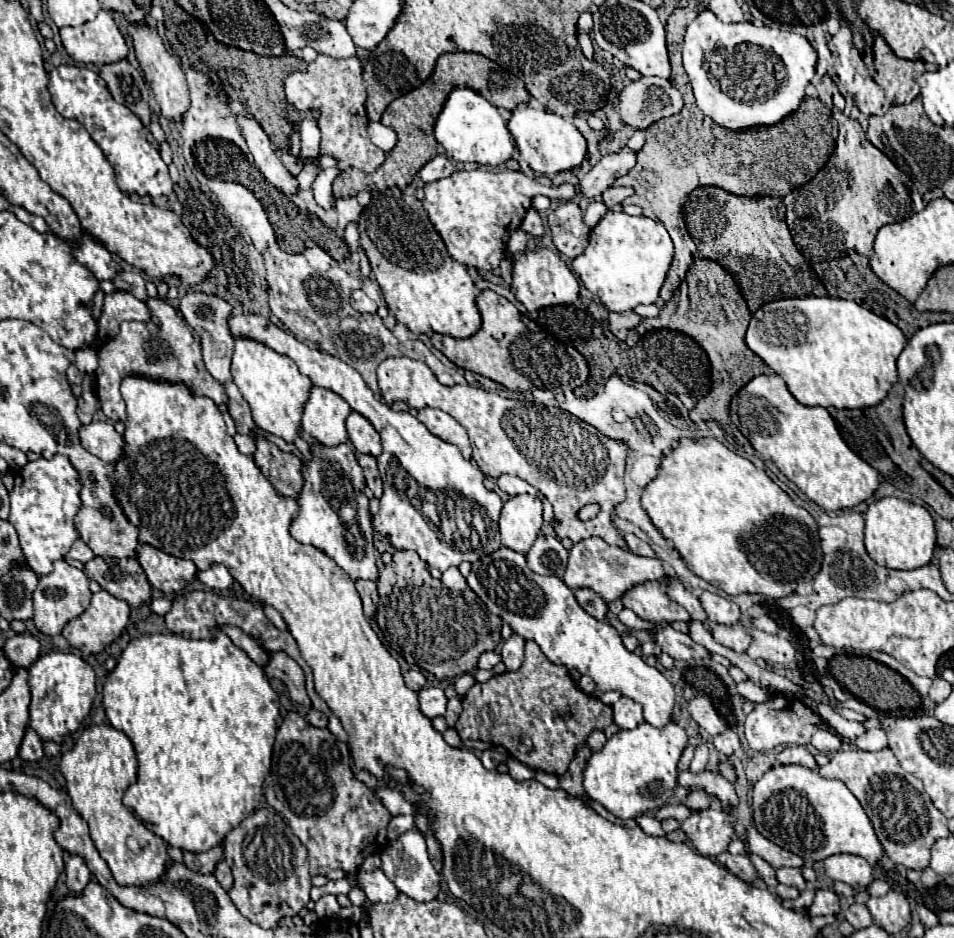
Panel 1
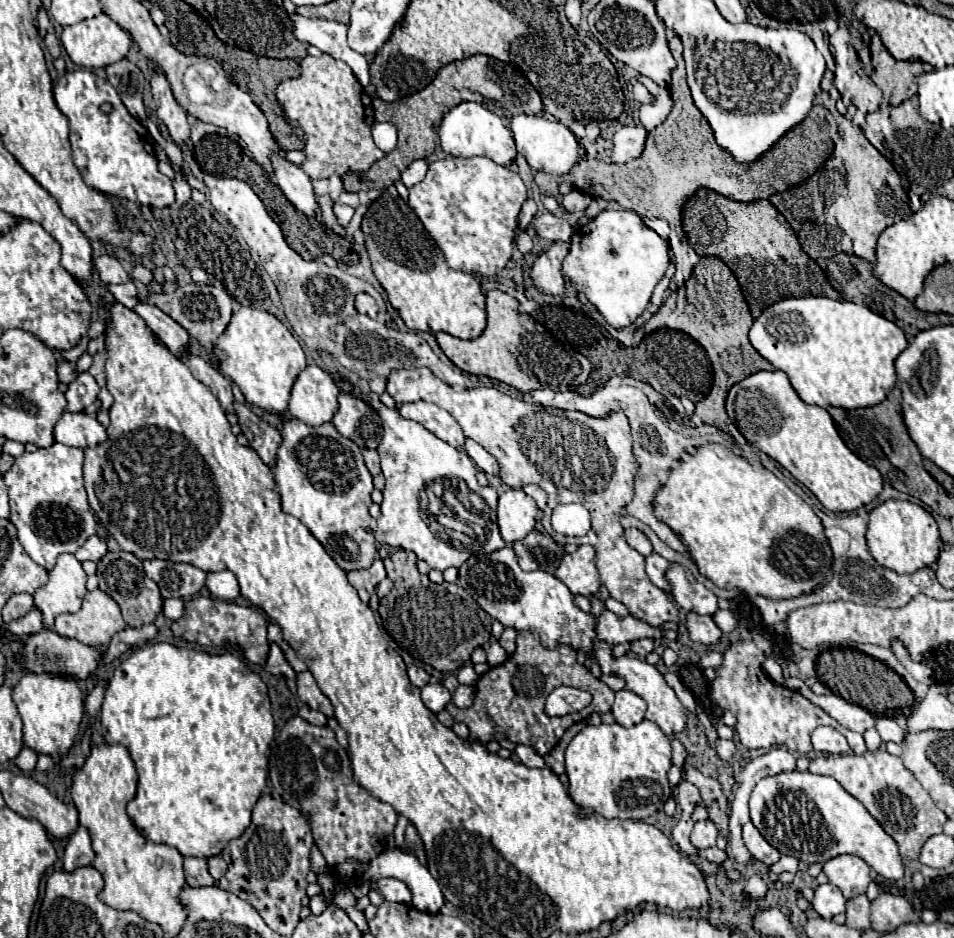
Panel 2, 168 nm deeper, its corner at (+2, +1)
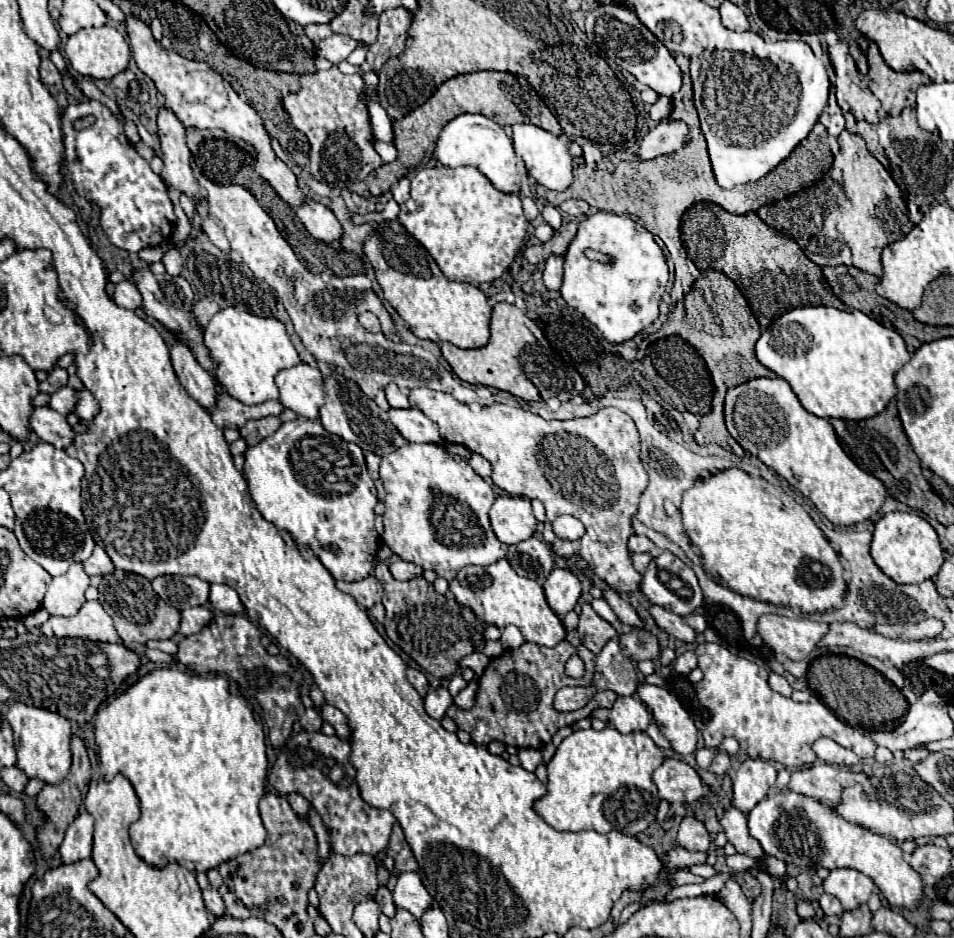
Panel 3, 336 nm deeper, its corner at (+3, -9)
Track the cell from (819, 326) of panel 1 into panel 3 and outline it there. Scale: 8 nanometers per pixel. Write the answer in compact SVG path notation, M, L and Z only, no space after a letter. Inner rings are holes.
M797 307L783 313L771 323L767 331L761 333L755 353L761 365L785 379L793 393L799 397L801 405L817 417L839 417L839 419L869 419L881 413L887 403L895 397L895 373L909 361L909 353L903 337L895 329L879 325L875 319L861 311L839 311L835 307Z

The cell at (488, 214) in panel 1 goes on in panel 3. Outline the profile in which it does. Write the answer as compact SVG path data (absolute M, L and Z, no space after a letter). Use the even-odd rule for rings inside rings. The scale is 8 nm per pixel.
M427 167L419 169L411 179L411 199L401 205L399 221L405 229L429 251L439 269L449 281L465 283L491 283L499 279L513 263L519 247L523 245L529 221L523 215L521 199L517 193L503 193L477 167Z

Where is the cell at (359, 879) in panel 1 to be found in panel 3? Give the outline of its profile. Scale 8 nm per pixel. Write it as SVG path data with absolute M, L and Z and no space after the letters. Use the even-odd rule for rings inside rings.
M399 873L397 885L393 889L393 903L395 907L409 911L417 919L423 915L423 911L435 905L417 873Z

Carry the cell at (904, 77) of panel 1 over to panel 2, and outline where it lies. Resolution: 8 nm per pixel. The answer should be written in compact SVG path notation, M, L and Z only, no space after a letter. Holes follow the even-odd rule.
M878 35L872 37L870 53L874 67L872 81L882 89L890 105L900 105L904 99L910 99L917 94L917 77L924 73L924 62L892 59Z

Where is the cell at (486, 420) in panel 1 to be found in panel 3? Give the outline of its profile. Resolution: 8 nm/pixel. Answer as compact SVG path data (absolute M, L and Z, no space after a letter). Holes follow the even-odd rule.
M415 387L415 389L411 389L411 391L409 391L409 403L411 403L411 407L421 409L427 417L431 417L431 419L439 425L439 431L443 433L443 439L445 439L447 443L465 445L469 451L479 453L481 457L485 457L485 459L491 463L491 467L493 467L491 479L493 479L493 483L495 483L497 487L505 489L509 495L527 495L529 499L539 499L539 501L545 505L547 519L545 519L543 539L545 539L547 543L551 543L551 547L553 547L553 551L555 551L557 555L561 555L561 557L571 557L571 555L575 555L575 553L581 555L583 559L589 561L593 573L595 573L599 579L603 579L609 587L613 587L617 593L627 593L627 595L629 595L629 593L639 591L639 585L641 585L641 579L643 579L643 577L635 571L635 567L633 567L633 563L631 563L631 555L629 555L629 551L627 551L627 539L629 539L629 535L633 533L631 517L635 515L635 509L637 509L637 505L639 505L639 497L641 497L641 493L647 489L647 481L649 481L649 479L647 479L647 473L645 473L645 469L643 469L643 465L641 465L641 459L639 459L639 433L637 433L635 423L631 421L631 417L629 417L627 413L623 413L623 411L619 411L619 409L615 409L615 407L605 407L605 409L601 409L601 411L599 411L597 415L593 415L593 417L581 417L581 419L571 419L571 421L557 421L557 419L547 421L547 419L543 419L543 417L539 417L539 415L535 415L535 413L531 413L531 411L525 411L525 409L519 409L519 407L509 407L509 405L503 405L503 403L493 403L493 405L487 405L487 407L473 407L473 409L471 409L469 405L465 405L465 403L453 399L449 393L433 391L433 389L427 389L427 387ZM563 513L569 513L569 515L573 515L573 517L577 517L577 519L581 519L581 521L585 523L587 533L585 533L579 541L561 541L561 539L557 539L555 533L551 531L551 515L563 515Z

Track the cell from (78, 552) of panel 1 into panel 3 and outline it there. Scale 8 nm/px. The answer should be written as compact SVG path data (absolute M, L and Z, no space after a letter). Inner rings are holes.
M97 545L97 547L93 549L93 555L91 555L87 561L83 561L83 569L85 569L87 575L107 575L107 573L111 573L115 567L113 567L109 555L105 553L105 549Z

